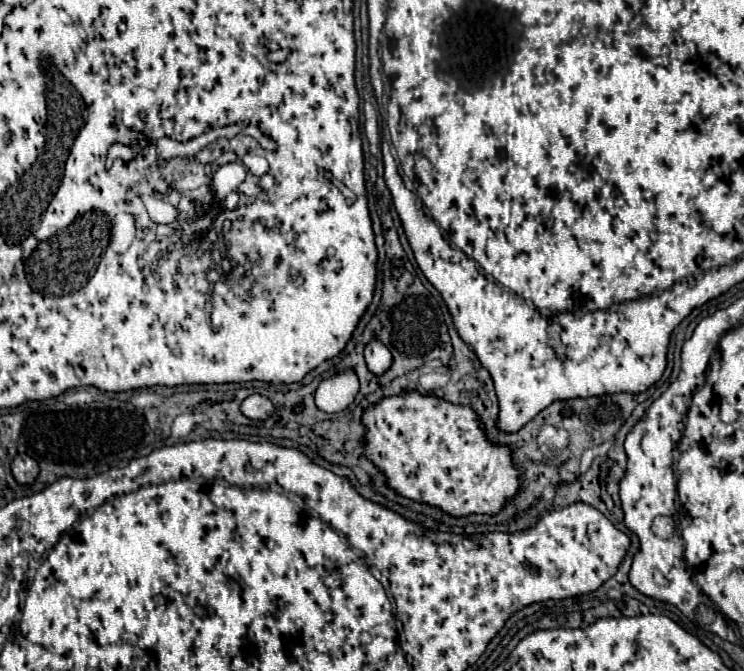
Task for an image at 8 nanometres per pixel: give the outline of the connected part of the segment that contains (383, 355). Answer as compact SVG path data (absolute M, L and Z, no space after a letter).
M375 337L375 339L369 341L367 347L365 347L365 361L367 361L367 367L369 367L375 375L381 375L383 371L389 369L393 357L391 357L389 349L387 349L383 343L379 343L379 339Z

